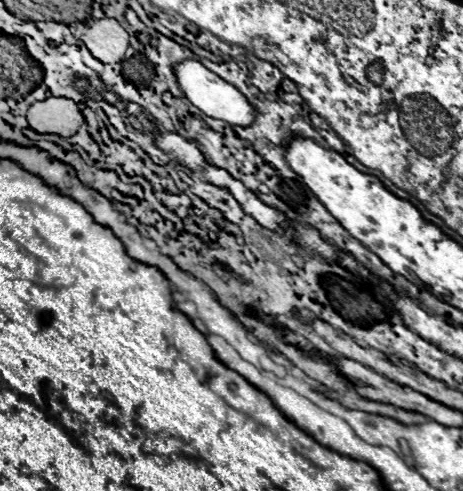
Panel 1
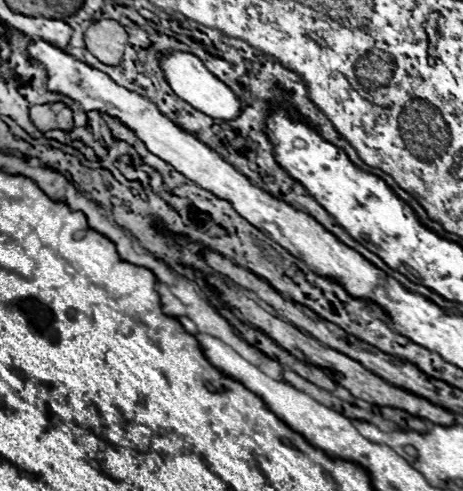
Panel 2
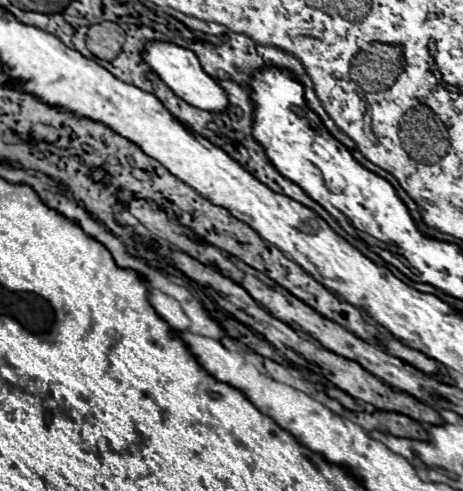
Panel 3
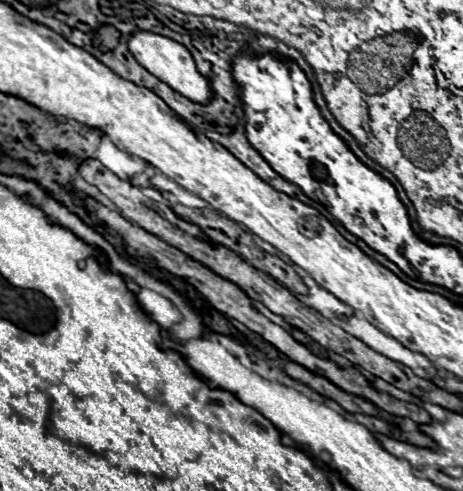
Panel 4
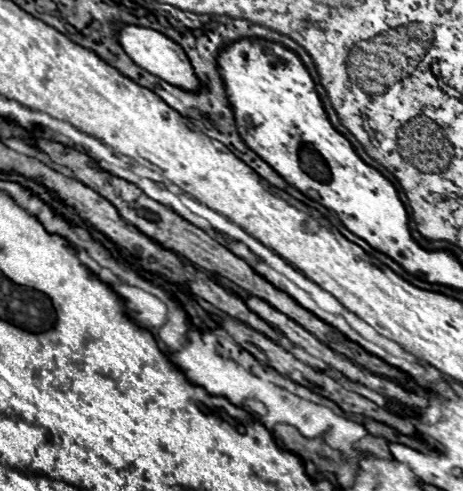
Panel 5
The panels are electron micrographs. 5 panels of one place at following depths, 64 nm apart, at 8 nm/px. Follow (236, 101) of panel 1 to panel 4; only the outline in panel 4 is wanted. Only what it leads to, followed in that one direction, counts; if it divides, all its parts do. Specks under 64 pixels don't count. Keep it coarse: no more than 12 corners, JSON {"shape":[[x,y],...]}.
{"shape":[[138,32],[134,58],[196,104],[212,100],[210,82],[186,46]]}

